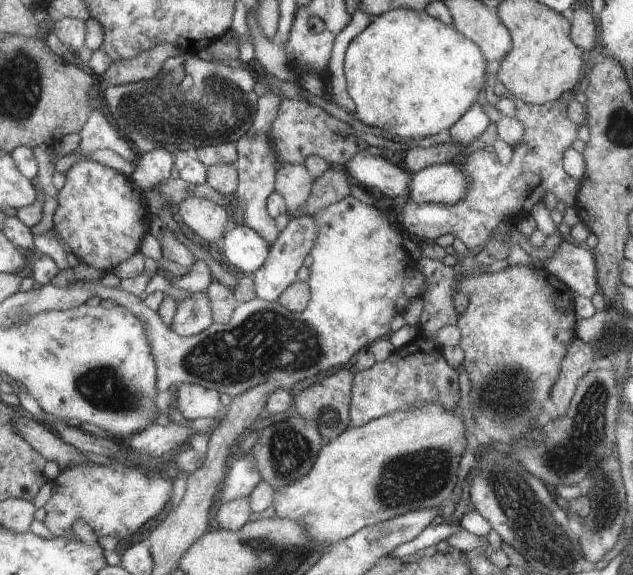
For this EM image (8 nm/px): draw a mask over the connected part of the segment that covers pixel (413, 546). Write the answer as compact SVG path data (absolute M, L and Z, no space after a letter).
M440 523L438 525L429 525L417 538L409 542L403 542L393 550L392 556L401 558L406 555L423 551L425 548L438 544L442 540L448 539L450 536L460 532L463 529L461 524L456 523Z

